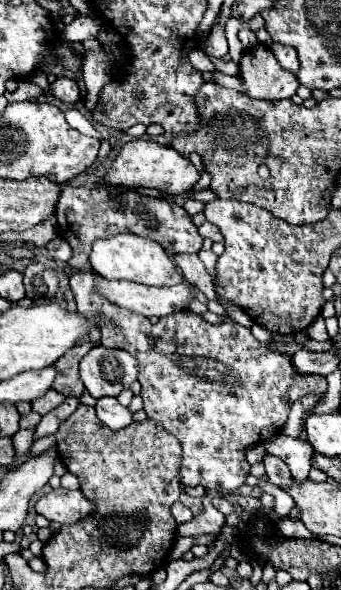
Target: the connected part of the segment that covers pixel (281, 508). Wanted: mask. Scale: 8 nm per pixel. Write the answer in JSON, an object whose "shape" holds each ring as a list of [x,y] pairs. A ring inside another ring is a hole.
{"shape":[[[267,481],[262,482],[259,486],[263,491],[271,494],[271,496],[275,498],[275,508],[273,508],[273,510],[277,512],[277,516],[279,516],[279,518],[285,518],[285,516],[291,512],[291,508],[295,506],[293,498],[291,498],[289,494],[285,494],[283,490],[279,490],[276,485]]]}

